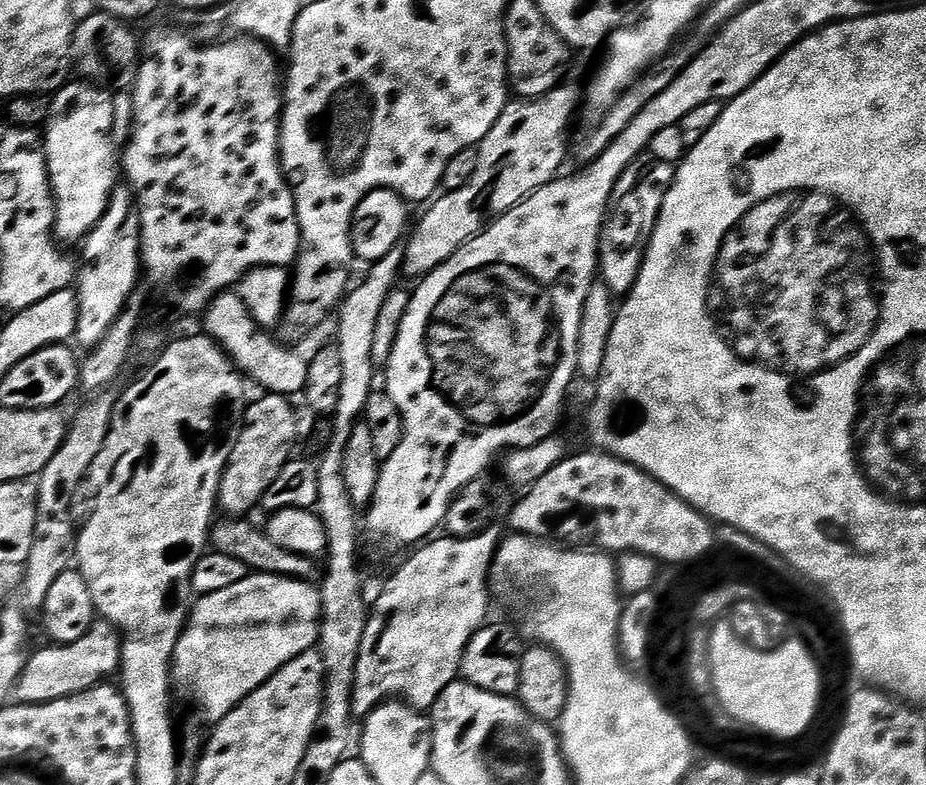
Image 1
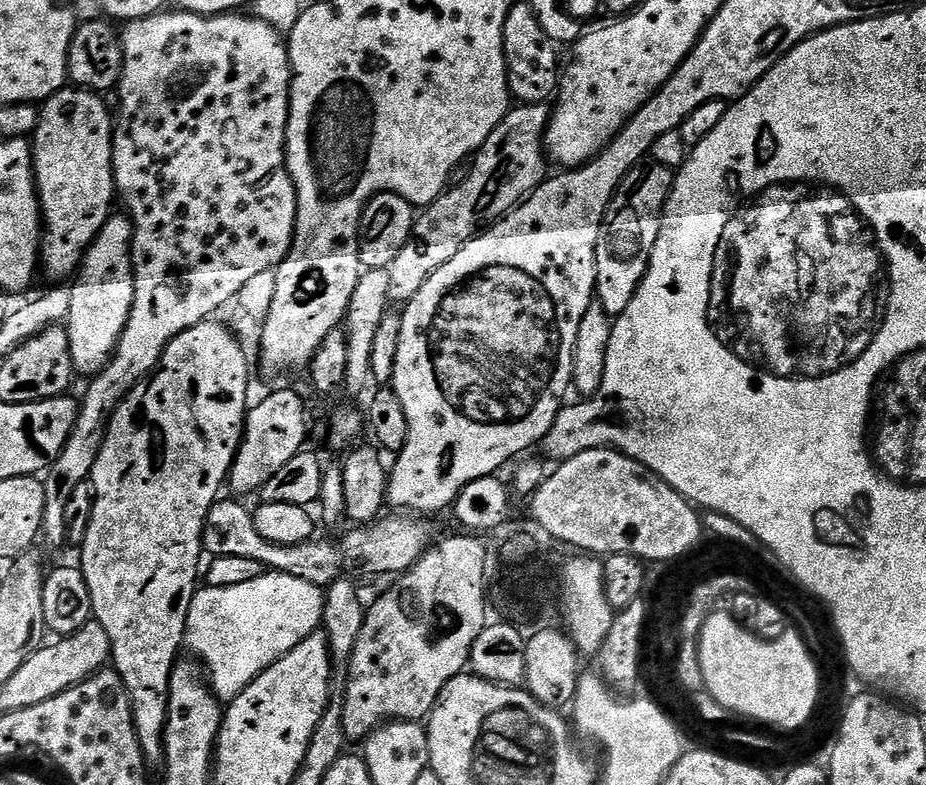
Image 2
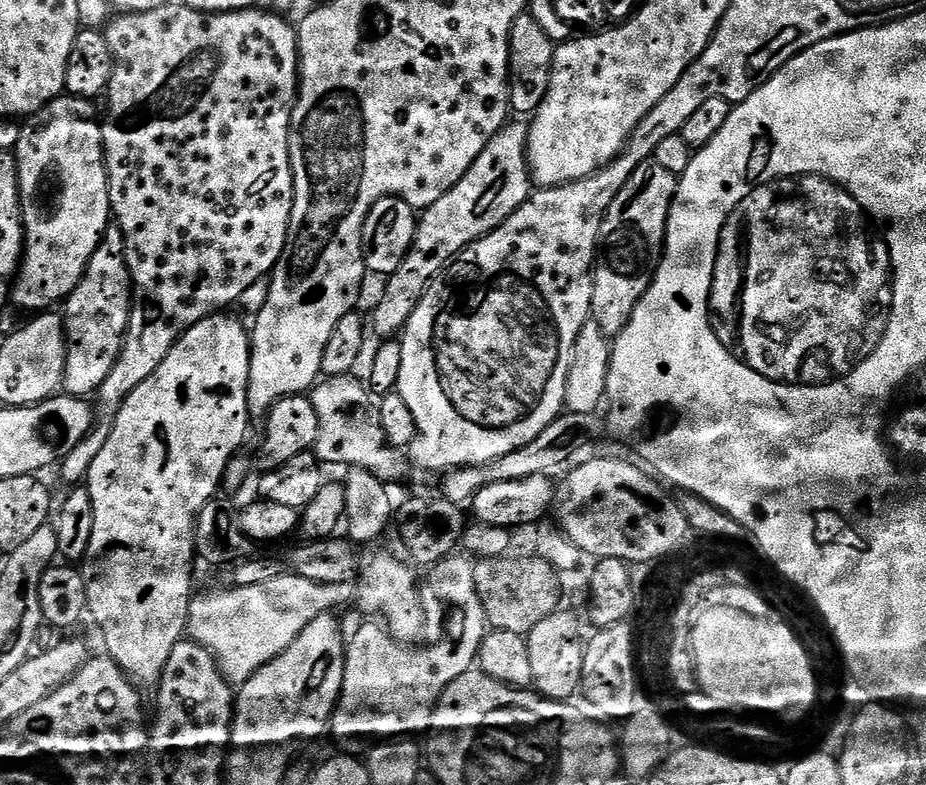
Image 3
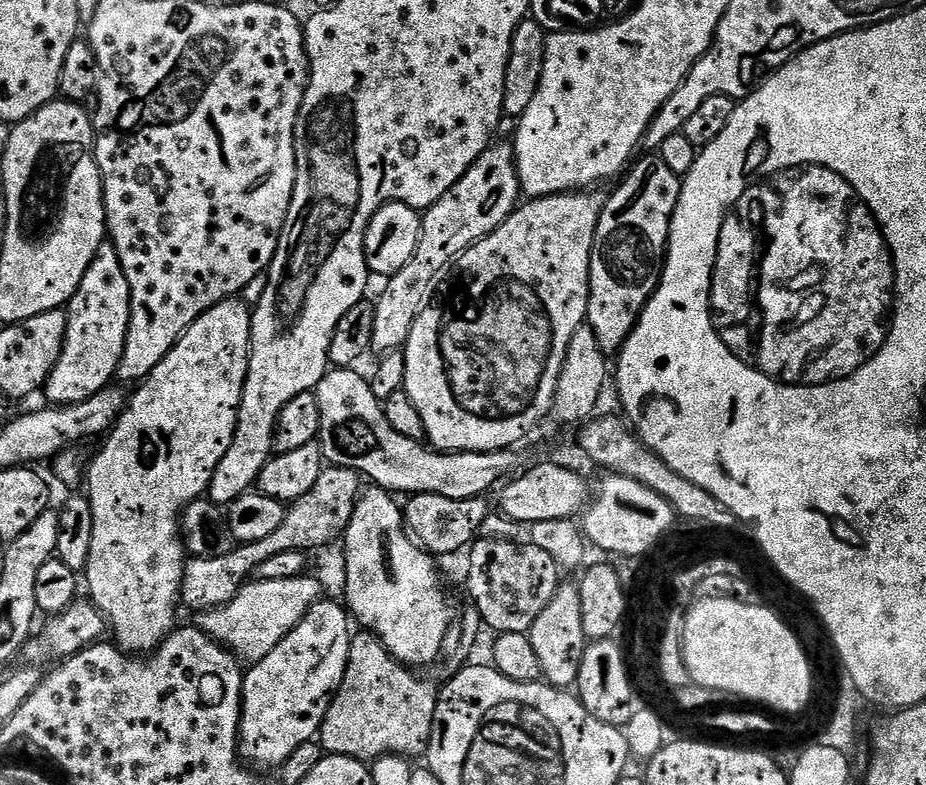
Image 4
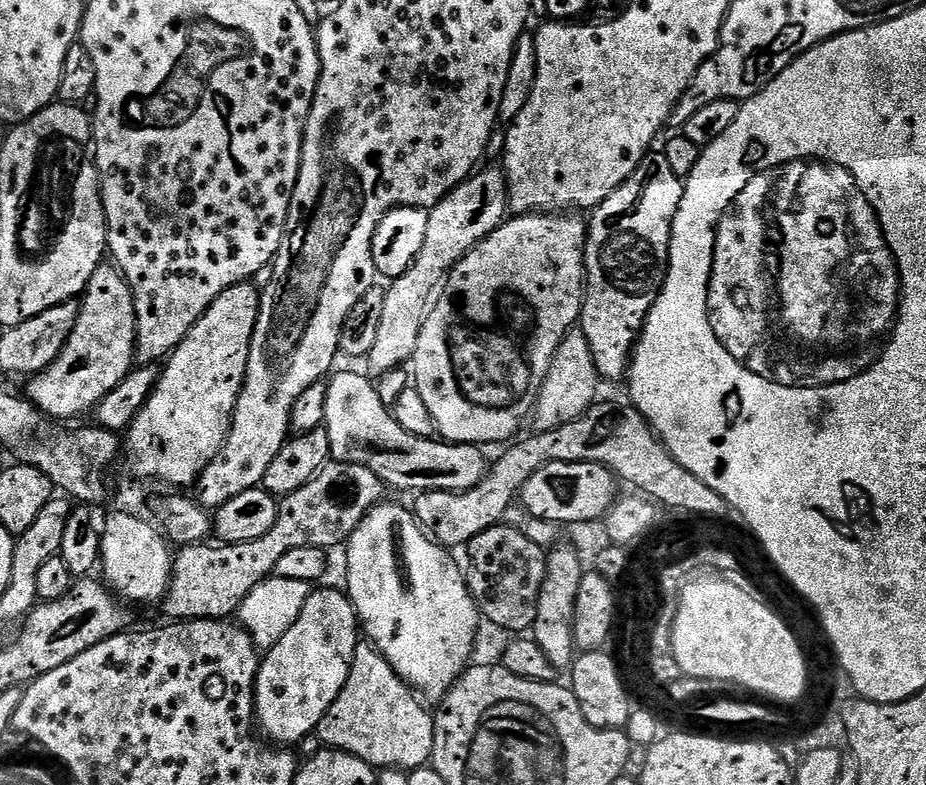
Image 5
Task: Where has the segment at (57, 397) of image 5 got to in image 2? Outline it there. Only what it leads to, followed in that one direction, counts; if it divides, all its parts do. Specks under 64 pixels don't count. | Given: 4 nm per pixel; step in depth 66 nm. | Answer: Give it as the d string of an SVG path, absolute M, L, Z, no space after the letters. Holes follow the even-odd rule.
M109 215L96 241L85 252L75 277L76 284L71 285L66 327L73 369L79 375L81 372L84 378L95 376L112 359L134 302L136 279L132 273L132 221L127 215L116 215Z

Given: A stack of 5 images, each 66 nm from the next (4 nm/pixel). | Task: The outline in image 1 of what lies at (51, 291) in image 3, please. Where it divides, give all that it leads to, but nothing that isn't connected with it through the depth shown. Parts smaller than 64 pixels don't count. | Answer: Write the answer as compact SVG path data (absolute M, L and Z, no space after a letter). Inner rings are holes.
M69 82L51 97L52 105L48 111L48 120L42 126L42 139L44 141L44 157L46 158L46 166L48 167L48 177L50 178L50 186L52 187L52 196L56 199L56 238L57 241L63 242L65 245L83 241L88 233L94 230L94 226L102 218L102 214L108 205L108 199L111 198L113 192L118 187L118 144L112 141L112 131L116 128L116 104L112 101L113 93L107 88L100 87L99 84L91 82Z

